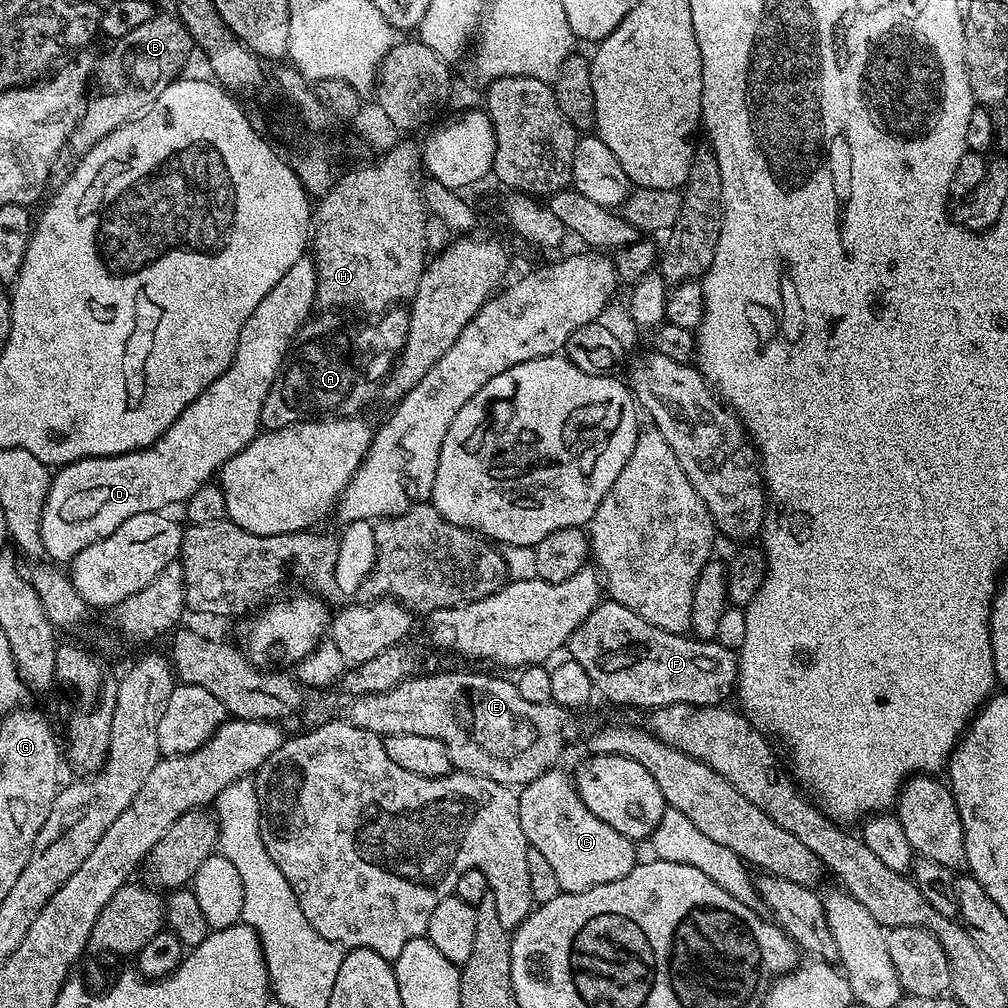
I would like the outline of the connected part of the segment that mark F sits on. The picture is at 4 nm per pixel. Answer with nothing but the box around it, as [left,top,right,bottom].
[566,598,740,710]

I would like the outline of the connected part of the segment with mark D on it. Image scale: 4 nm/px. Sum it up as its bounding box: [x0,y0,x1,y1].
[42,254,316,562]

